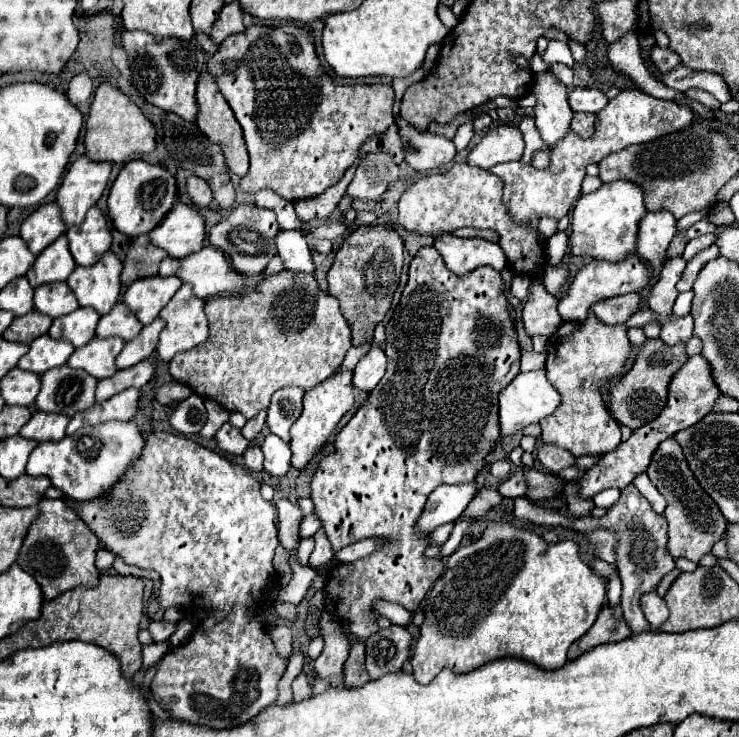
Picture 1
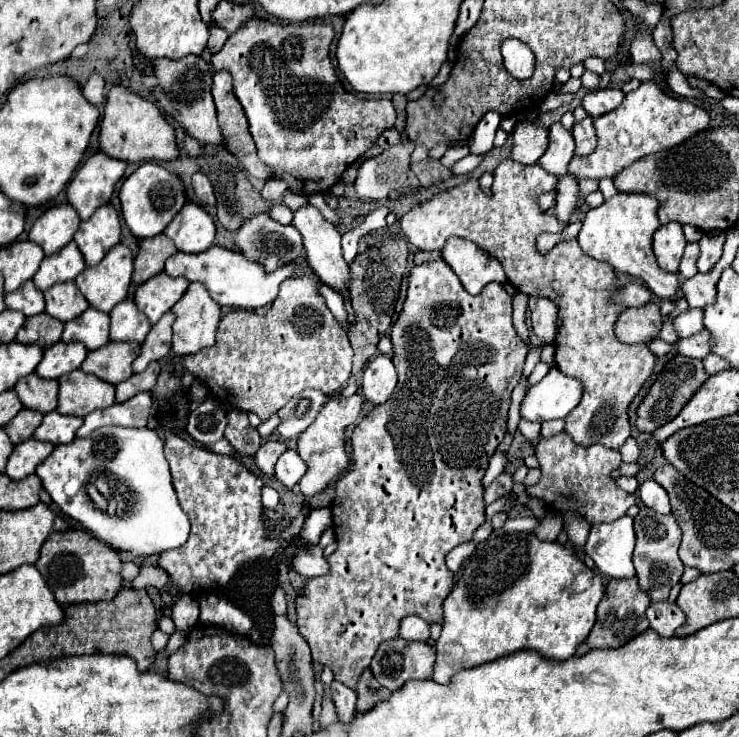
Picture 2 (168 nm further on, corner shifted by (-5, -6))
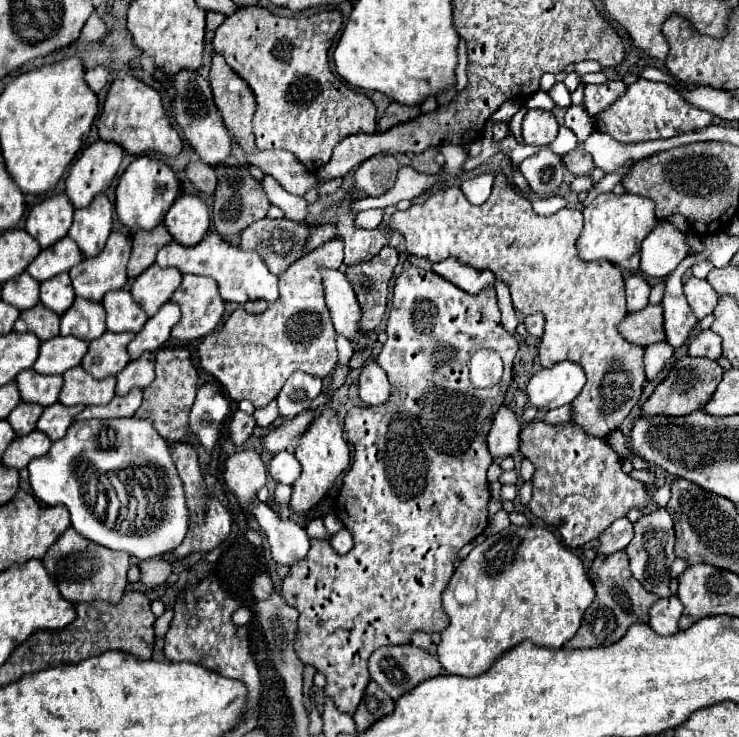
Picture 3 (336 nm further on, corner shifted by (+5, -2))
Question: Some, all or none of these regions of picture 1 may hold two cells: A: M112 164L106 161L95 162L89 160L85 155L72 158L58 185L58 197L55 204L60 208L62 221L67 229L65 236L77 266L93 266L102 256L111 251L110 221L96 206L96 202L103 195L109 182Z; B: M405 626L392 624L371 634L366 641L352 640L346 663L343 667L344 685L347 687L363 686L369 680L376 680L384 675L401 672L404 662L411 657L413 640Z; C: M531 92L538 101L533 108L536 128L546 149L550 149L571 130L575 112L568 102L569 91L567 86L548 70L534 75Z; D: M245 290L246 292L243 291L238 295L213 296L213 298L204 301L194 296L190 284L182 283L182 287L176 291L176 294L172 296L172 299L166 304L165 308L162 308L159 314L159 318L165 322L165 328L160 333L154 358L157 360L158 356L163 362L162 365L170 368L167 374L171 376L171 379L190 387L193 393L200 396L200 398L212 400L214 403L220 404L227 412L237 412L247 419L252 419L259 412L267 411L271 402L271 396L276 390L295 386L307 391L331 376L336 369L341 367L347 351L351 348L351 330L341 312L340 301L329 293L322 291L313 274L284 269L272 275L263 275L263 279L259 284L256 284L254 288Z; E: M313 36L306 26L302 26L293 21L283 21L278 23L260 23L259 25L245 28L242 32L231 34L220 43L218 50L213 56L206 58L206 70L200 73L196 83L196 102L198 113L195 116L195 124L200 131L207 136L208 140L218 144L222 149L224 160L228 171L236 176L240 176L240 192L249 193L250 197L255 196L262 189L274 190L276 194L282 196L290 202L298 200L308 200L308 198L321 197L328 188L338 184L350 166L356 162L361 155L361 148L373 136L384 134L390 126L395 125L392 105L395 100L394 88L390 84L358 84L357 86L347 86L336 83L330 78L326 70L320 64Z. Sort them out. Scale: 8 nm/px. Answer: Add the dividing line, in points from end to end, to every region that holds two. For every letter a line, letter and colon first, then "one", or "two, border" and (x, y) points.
A: two, border (95, 205), (86, 212), (84, 219), (80, 223), (74, 224), (67, 229)
B: two, border (364, 642), (364, 667), (371, 678)
C: one
D: two, border (205, 301), (203, 312), (208, 324), (207, 338), (191, 349), (176, 354), (164, 364)
E: two, border (205, 70), (213, 78), (241, 128), (248, 155), (248, 168), (241, 178)

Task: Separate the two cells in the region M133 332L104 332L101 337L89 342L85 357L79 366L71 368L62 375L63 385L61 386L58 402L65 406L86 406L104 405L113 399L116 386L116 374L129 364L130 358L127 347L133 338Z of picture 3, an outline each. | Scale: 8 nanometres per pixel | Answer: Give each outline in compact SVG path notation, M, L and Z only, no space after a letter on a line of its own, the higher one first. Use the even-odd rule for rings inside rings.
M104 332L101 337L89 342L80 366L96 380L116 377L129 364L127 347L135 335L133 332Z
M80 365L65 371L62 378L63 385L58 402L65 406L104 405L116 395L116 377L111 376L103 380L96 380L87 374Z

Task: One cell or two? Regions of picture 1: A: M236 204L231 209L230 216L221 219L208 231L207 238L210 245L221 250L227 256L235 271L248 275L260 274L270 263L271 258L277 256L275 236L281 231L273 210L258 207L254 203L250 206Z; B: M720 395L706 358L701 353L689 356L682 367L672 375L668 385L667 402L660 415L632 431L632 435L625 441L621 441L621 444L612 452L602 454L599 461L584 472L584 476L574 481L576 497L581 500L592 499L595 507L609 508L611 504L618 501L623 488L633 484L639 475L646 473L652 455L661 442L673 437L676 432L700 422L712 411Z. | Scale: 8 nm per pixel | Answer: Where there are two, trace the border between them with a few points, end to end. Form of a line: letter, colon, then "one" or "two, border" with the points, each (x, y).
A: one
B: two, border (620, 491), (615, 487), (607, 488), (591, 498)

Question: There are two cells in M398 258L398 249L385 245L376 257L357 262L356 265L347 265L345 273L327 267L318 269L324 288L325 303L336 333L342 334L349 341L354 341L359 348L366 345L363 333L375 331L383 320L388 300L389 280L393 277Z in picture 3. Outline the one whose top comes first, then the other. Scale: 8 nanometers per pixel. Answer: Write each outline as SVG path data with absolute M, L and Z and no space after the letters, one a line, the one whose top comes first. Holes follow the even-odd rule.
M385 245L376 257L347 265L345 277L351 283L361 307L358 328L363 333L380 326L386 312L389 280L398 263L398 249Z
M321 267L318 272L322 279L325 303L336 333L354 341L359 348L365 347L363 331L358 328L361 307L345 273L327 267Z

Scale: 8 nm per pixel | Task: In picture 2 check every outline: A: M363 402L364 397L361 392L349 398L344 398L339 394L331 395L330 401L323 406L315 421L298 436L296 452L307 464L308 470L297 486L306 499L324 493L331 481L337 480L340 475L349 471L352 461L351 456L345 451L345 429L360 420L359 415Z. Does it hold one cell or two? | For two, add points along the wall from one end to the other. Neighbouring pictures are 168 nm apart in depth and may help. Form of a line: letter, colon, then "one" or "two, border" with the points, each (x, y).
A: one

